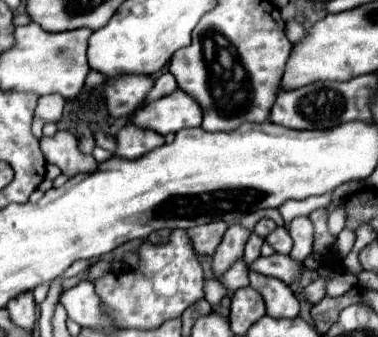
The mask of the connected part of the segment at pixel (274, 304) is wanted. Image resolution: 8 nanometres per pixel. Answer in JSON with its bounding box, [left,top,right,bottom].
[250,271,300,319]

